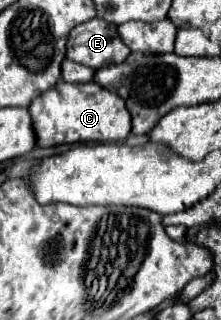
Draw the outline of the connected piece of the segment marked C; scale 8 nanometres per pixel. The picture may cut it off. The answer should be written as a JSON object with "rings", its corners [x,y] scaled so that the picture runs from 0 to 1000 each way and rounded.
{"rings":[[[281,228],[249,278],[222,278],[195,297],[176,297],[167,309],[149,309],[140,328],[131,328],[131,347],[140,347],[140,366],[149,366],[149,397],[158,397],[158,416],[167,416],[167,453],[176,459],[258,459],[258,453],[285,453],[285,447],[394,447],[394,441],[421,441],[421,447],[430,441],[566,441],[566,428],[593,416],[593,353],[584,353],[566,316],[529,291],[511,291],[493,278],[466,278],[430,253],[403,253],[403,259],[312,259],[285,247]]]}

